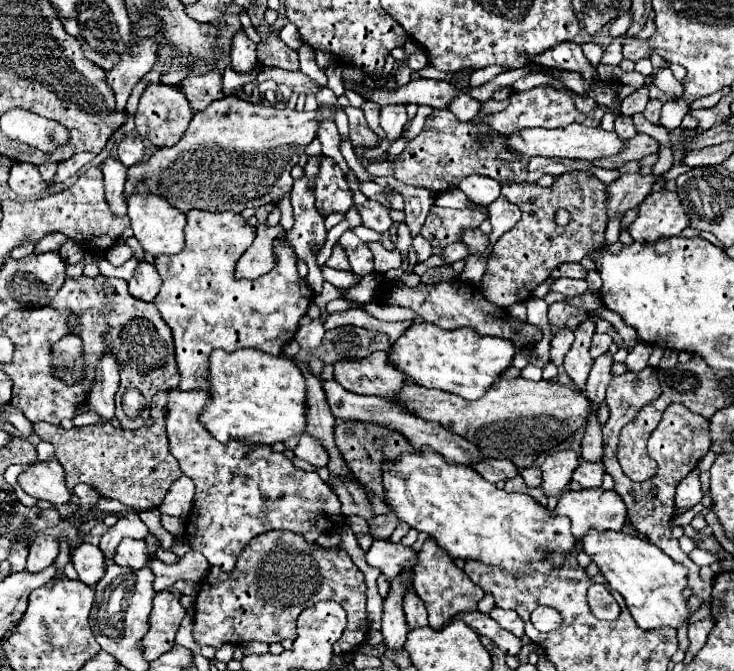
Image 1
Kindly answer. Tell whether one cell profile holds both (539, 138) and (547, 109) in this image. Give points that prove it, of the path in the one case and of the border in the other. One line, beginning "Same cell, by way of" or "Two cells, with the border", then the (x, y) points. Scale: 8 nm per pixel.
Two cells, with the border (506, 137), (509, 134), (514, 134), (524, 129), (557, 129), (568, 127), (568, 125), (572, 125), (572, 123), (575, 122), (590, 127), (600, 126)

